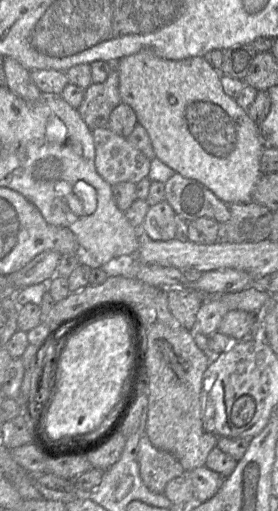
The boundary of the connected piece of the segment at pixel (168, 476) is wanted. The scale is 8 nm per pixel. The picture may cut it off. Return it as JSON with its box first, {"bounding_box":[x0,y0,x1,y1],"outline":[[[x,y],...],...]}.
{"bounding_box":[137,432,185,494],"outline":[[[145,432],[138,442],[137,459],[143,483],[158,494],[164,494],[167,483],[185,472],[172,454],[154,447]]]}

